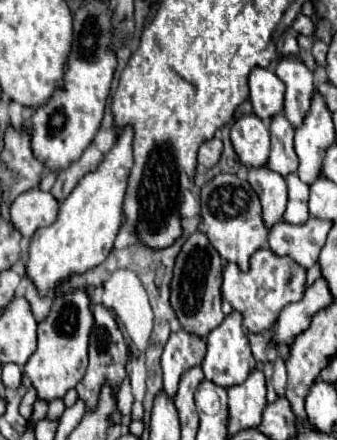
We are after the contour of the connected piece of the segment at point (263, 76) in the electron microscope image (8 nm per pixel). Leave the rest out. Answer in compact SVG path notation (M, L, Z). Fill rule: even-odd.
M255 67L249 75L249 89L251 89L251 103L253 111L267 123L273 115L281 113L283 109L283 93L285 85L273 69L269 67Z

